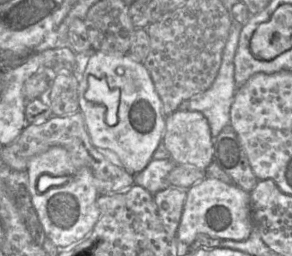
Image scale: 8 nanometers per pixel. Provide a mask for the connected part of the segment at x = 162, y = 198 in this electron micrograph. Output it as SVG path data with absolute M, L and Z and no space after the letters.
M168 186L153 194L157 206L158 215L162 221L165 231L172 237L176 237L180 223L186 190Z

